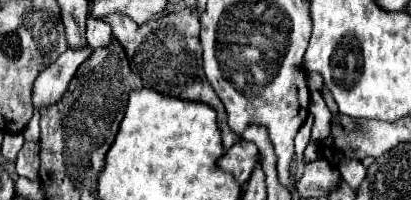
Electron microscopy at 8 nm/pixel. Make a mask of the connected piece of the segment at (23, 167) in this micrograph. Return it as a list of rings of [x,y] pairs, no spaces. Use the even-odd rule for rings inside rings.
[[[25,142],[17,154],[17,174],[27,176],[31,180],[39,178],[39,142]]]

